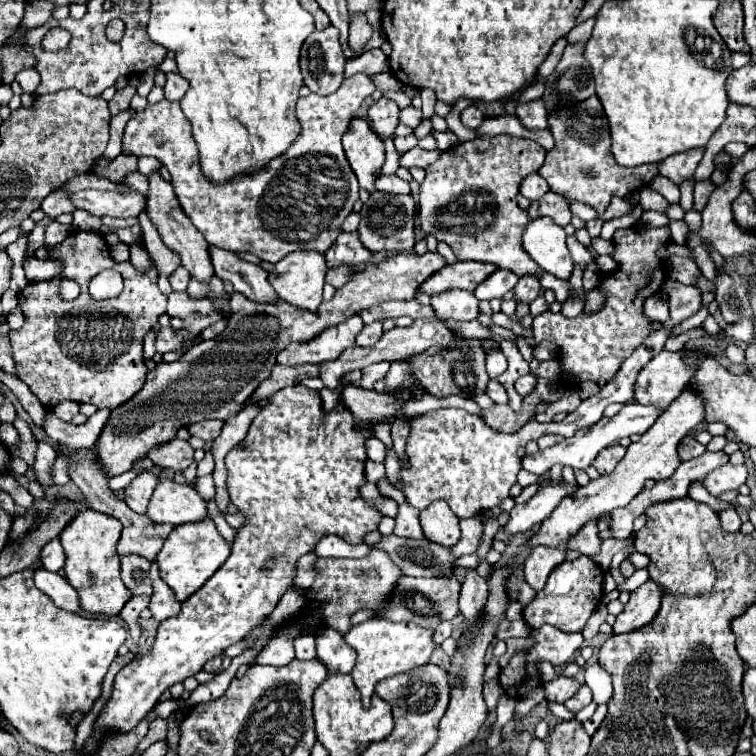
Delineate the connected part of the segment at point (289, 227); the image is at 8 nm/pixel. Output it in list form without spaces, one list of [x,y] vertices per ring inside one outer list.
[[[357,73],[347,77],[333,95],[319,97],[311,93],[301,97],[295,109],[301,135],[289,149],[269,161],[269,167],[249,175],[235,175],[225,183],[213,183],[201,171],[197,141],[193,139],[189,119],[185,119],[179,101],[163,99],[135,113],[123,133],[123,151],[137,157],[153,155],[169,169],[183,211],[215,247],[235,253],[251,251],[269,263],[277,263],[299,249],[325,253],[341,233],[341,223],[359,199],[357,177],[345,159],[341,137],[357,115],[363,99],[373,91],[375,85],[371,79]]]

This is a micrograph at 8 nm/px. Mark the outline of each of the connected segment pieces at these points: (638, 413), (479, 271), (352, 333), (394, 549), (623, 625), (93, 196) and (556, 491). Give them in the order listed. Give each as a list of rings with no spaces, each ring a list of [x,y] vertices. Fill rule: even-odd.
[[[627,403],[615,417],[603,417],[593,427],[579,430],[573,437],[566,438],[562,442],[551,446],[551,449],[539,449],[531,457],[525,457],[523,459],[523,469],[529,471],[529,473],[535,473],[535,475],[543,475],[545,471],[549,471],[556,463],[560,463],[563,466],[569,465],[573,469],[587,469],[593,463],[593,459],[599,455],[601,449],[605,449],[609,445],[617,445],[623,437],[629,437],[633,433],[645,433],[655,423],[655,419],[661,413],[663,411],[653,407],[653,405]]]
[[[457,261],[453,265],[445,265],[441,271],[433,273],[419,289],[417,293],[425,293],[429,297],[439,295],[443,291],[451,289],[465,289],[465,291],[475,291],[475,287],[497,267],[489,263],[477,263],[477,261]]]
[[[353,315],[345,323],[339,323],[335,327],[325,329],[325,333],[317,335],[317,339],[311,339],[303,345],[289,345],[277,355],[277,363],[281,365],[303,365],[303,363],[321,363],[321,361],[333,361],[337,359],[347,347],[355,345],[357,333],[363,329],[363,319],[359,315]]]
[[[387,535],[375,547],[387,551],[393,563],[397,563],[405,575],[413,577],[445,577],[449,573],[457,575],[457,571],[453,569],[455,557],[451,555],[449,547],[441,547],[427,539],[415,541],[397,535]]]
[[[651,579],[645,581],[635,591],[631,591],[629,603],[617,615],[617,621],[613,625],[613,635],[637,631],[647,623],[651,623],[657,617],[657,611],[661,609],[661,599],[663,599],[663,589]]]
[[[83,189],[71,193],[69,199],[77,209],[85,209],[95,217],[137,217],[145,209],[145,197],[139,191],[117,193]]]
[[[549,483],[547,487],[539,489],[527,503],[523,505],[515,505],[509,513],[509,521],[503,527],[503,531],[507,535],[517,535],[517,533],[525,533],[529,531],[533,525],[539,525],[541,521],[545,521],[551,511],[559,505],[559,501],[565,495],[571,495],[575,491],[575,487],[563,483]]]

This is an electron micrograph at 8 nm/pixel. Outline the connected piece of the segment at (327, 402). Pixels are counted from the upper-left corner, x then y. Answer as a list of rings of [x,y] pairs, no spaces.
[[[340,378],[336,389],[331,390],[325,387],[319,392],[321,400],[323,401],[323,408],[326,411],[331,411],[331,409],[336,407],[342,387],[345,385],[344,380]]]

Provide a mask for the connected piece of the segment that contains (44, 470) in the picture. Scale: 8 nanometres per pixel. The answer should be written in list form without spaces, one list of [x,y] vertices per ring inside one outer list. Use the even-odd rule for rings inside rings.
[[[39,441],[39,445],[37,445],[37,461],[35,461],[33,467],[35,467],[39,479],[45,479],[45,481],[39,481],[45,487],[53,485],[53,481],[47,481],[47,479],[49,479],[51,467],[55,463],[55,457],[57,457],[57,453],[53,451],[53,447],[49,443],[45,443],[45,441]]]

